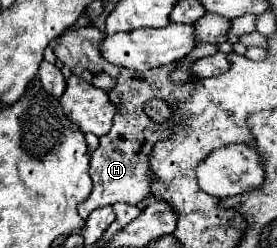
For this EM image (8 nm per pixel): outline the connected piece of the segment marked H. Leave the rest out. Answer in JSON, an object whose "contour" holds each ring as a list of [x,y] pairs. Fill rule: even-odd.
{"contour":[[[163,65],[157,69],[133,73],[129,69],[121,69],[121,77],[115,89],[109,91],[109,99],[115,105],[117,113],[113,117],[113,127],[109,133],[99,137],[99,147],[91,153],[91,179],[93,179],[93,191],[91,195],[79,205],[79,215],[87,219],[87,215],[99,207],[115,205],[115,203],[129,203],[139,205],[151,195],[151,185],[157,181],[149,169],[149,153],[153,151],[153,145],[161,139],[169,139],[175,133],[175,127],[185,125],[179,113],[179,103],[185,103],[195,89],[195,83],[199,79],[189,77],[183,85],[175,85],[171,81],[171,75],[175,73],[177,65]],[[149,99],[161,99],[169,105],[171,117],[163,123],[155,123],[147,117],[143,103]]]}

